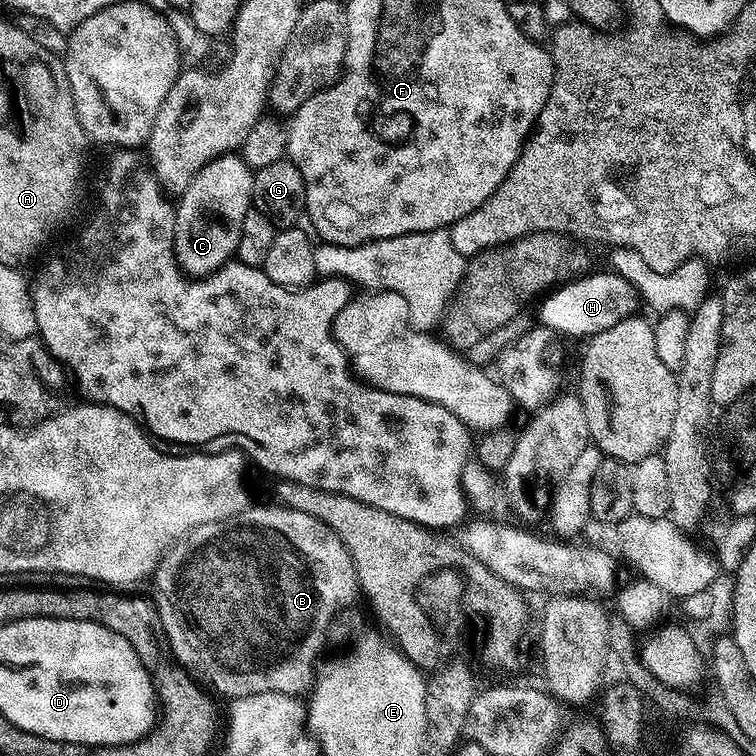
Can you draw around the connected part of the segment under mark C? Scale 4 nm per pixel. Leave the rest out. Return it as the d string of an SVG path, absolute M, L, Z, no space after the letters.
M242 155L219 156L202 166L202 170L194 174L194 182L190 182L190 186L179 193L175 205L174 250L176 261L187 275L193 278L206 277L235 257L238 237L242 234L242 221L254 208L253 173Z

